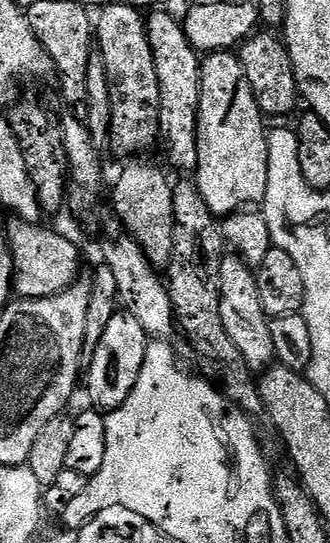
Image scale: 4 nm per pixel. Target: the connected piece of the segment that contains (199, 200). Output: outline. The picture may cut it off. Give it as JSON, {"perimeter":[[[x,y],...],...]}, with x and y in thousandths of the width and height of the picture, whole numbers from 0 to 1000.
{"perimeter":[[[533,335],[524,344],[524,400],[530,401],[530,420],[524,422],[524,466],[527,473],[512,486],[518,514],[512,512],[512,534],[524,569],[539,600],[555,602],[567,615],[567,624],[615,654],[630,654],[658,674],[676,681],[673,718],[703,742],[721,744],[752,761],[797,757],[797,740],[785,729],[776,692],[761,681],[761,674],[730,657],[730,643],[706,635],[703,622],[682,610],[682,591],[670,591],[670,532],[664,530],[664,512],[670,510],[670,488],[682,468],[682,442],[658,398],[636,389],[633,378],[621,374],[621,365],[609,359],[594,339]]]}

